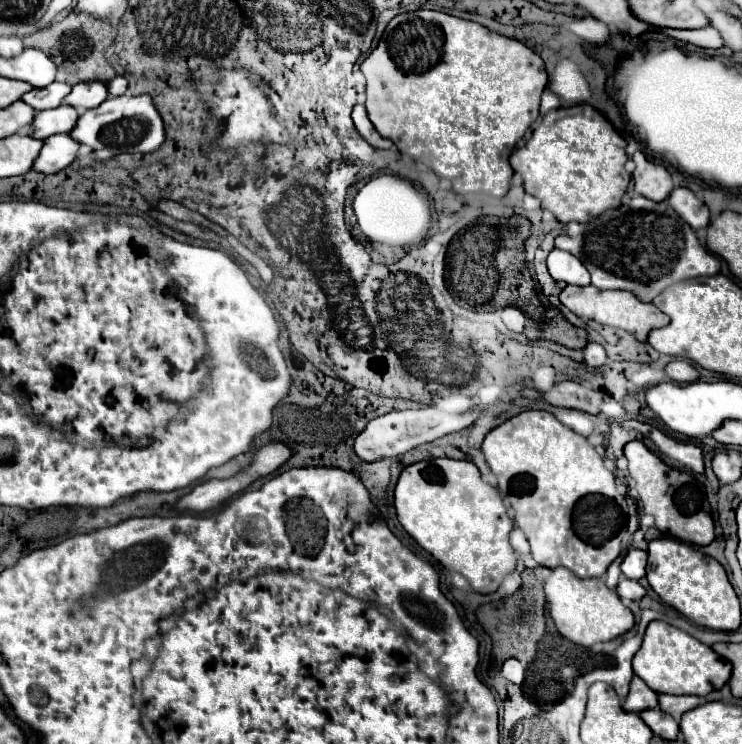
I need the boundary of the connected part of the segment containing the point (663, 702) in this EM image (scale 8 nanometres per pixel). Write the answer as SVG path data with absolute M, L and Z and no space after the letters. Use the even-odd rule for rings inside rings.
M660 695L658 697L660 699L660 709L662 711L666 711L666 713L670 713L672 717L680 717L682 713L686 713L686 711L690 711L690 709L694 709L694 707L698 707L702 701L700 701L700 697L690 697L690 695L686 695L686 697L676 697L676 695Z

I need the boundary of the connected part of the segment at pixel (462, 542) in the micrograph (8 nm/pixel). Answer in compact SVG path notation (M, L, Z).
M430 459L404 467L396 483L394 507L398 513L398 521L402 523L406 533L410 533L416 543L426 549L434 559L438 559L446 569L464 575L474 591L494 593L504 577L516 569L516 555L508 543L512 521L506 515L500 493L482 479L474 463L456 459Z

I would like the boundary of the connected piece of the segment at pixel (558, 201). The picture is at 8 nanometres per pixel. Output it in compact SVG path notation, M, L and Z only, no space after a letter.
M592 105L560 107L546 113L524 147L510 155L510 165L524 179L526 193L540 199L560 223L588 223L606 209L616 209L630 183L624 169L626 141Z

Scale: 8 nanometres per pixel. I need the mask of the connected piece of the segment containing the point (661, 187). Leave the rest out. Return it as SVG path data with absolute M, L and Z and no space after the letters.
M634 153L634 189L650 201L664 201L672 193L672 175L664 165L652 163L644 153Z

